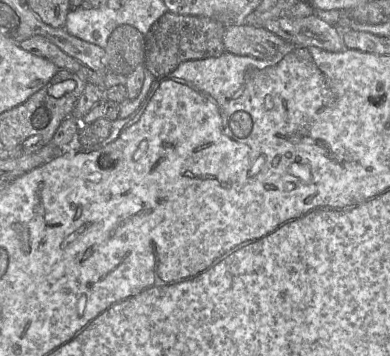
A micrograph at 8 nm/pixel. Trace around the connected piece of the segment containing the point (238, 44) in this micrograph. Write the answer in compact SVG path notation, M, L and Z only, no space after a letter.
M248 24L225 27L225 49L235 55L279 62L295 47L263 27Z

